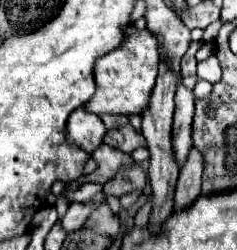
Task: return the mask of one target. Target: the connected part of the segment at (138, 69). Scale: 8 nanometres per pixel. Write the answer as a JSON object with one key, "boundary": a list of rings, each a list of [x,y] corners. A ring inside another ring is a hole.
{"boundary":[[[133,25],[125,29],[125,39],[121,47],[111,53],[99,57],[95,61],[95,93],[83,105],[89,113],[117,113],[117,115],[141,115],[141,109],[149,103],[149,93],[155,85],[159,65],[159,49],[157,39],[147,33],[147,29],[139,31]]]}

